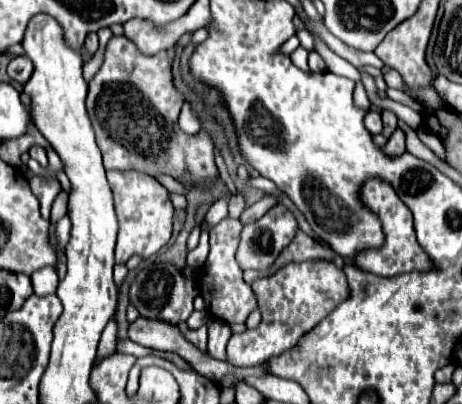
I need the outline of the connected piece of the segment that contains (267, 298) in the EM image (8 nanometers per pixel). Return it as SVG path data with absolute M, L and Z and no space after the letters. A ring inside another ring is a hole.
M312 258L304 262L290 262L276 270L268 278L258 278L252 284L252 292L262 312L262 322L254 330L232 334L228 342L228 360L234 366L258 366L282 352L290 350L302 332L308 332L322 316L326 316L336 304L348 296L348 284L342 268L332 260Z

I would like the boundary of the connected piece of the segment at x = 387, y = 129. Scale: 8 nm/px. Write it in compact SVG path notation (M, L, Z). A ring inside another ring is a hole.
M384 110L382 112L382 120L384 120L384 136L386 138L390 138L390 134L396 130L396 126L398 126L398 116L392 112L392 110Z

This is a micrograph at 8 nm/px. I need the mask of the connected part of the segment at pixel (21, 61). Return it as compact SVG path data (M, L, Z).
M16 56L8 64L8 76L20 84L26 84L32 76L32 60L28 56Z

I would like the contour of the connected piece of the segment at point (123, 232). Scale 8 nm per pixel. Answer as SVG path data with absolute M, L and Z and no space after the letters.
M106 172L112 192L114 206L118 216L118 244L116 244L116 262L126 262L132 254L144 258L156 254L172 236L172 214L174 206L170 202L168 190L152 176L142 172Z

